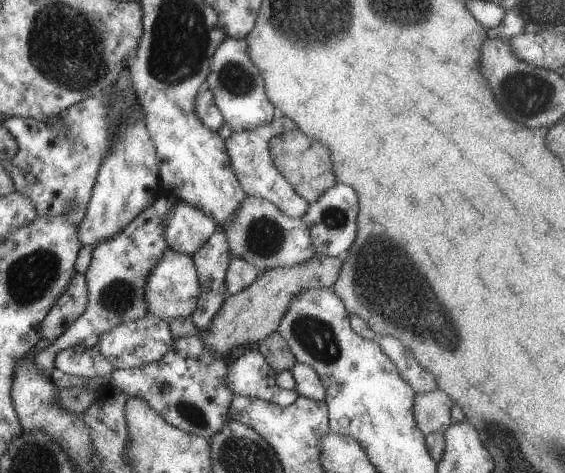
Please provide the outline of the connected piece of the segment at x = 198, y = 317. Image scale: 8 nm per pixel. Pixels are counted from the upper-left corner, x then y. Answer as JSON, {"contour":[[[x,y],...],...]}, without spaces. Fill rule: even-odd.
{"contour":[[[217,229],[212,237],[196,250],[192,259],[199,277],[200,293],[196,309],[190,316],[200,331],[208,329],[212,317],[228,296],[225,277],[232,253],[224,231]]]}

